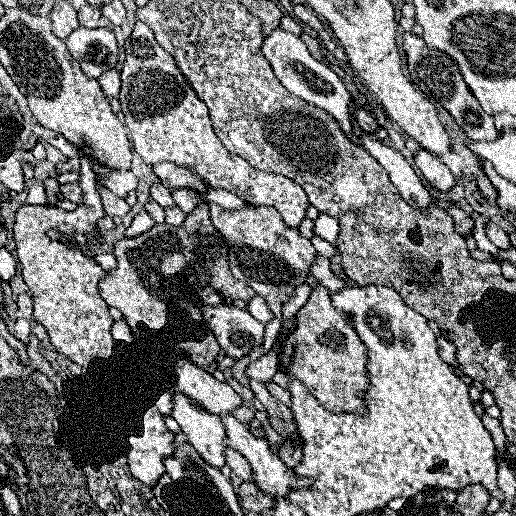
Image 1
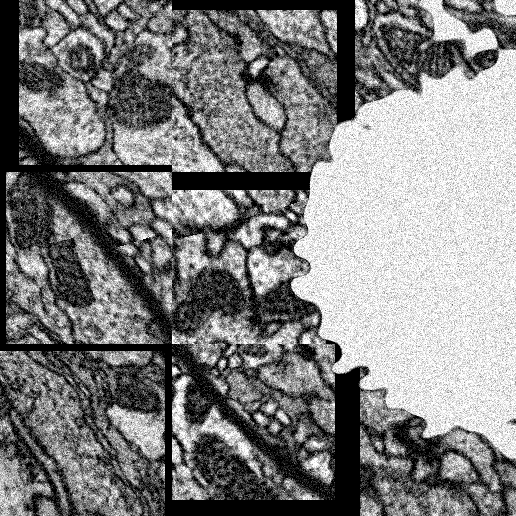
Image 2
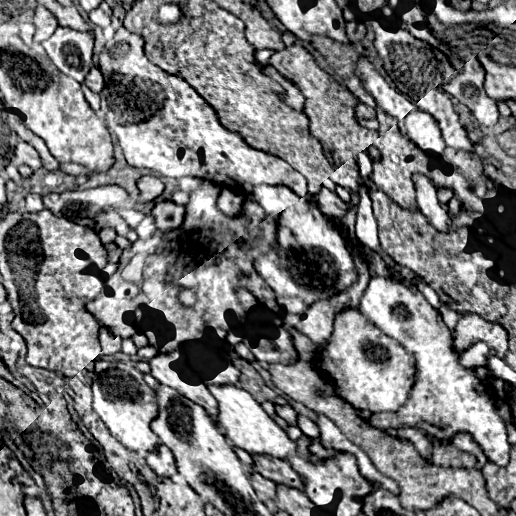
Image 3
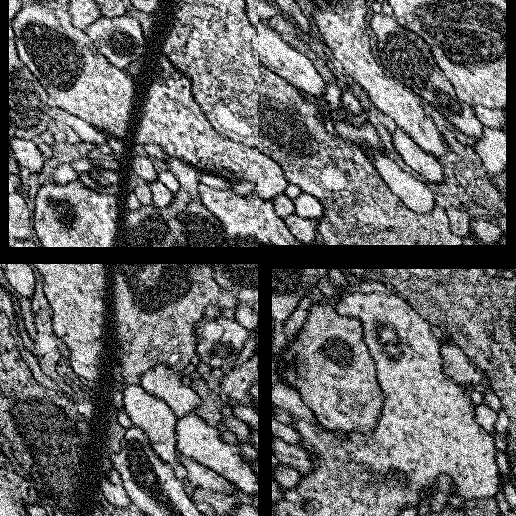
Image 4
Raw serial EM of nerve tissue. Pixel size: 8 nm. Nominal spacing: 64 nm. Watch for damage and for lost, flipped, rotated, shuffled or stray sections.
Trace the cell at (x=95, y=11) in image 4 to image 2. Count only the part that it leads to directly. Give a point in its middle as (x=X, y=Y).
(x=55, y=24)

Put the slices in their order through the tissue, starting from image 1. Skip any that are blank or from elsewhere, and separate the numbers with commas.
1, 4, 3, 2

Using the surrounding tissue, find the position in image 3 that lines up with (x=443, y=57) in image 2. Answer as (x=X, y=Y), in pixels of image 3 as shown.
(x=438, y=64)

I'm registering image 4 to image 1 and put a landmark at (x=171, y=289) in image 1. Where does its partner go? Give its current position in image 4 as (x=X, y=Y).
(x=151, y=298)

